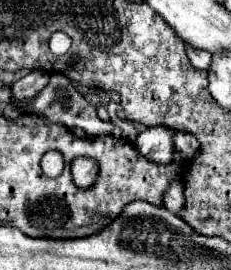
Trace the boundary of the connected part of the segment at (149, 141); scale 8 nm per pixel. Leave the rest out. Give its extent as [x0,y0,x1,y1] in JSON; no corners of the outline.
[136,128,174,164]

